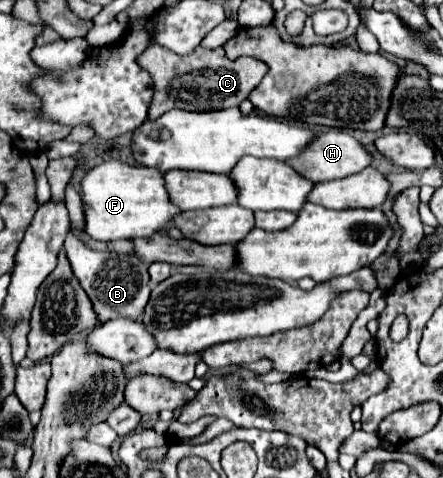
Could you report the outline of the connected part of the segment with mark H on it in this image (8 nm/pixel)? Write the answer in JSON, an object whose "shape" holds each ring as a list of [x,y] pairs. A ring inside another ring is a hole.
{"shape":[[[327,131],[327,133],[321,133],[313,143],[311,147],[307,147],[299,157],[295,159],[289,159],[287,163],[297,171],[301,173],[303,177],[319,183],[319,181],[331,181],[331,179],[339,179],[339,177],[349,177],[349,175],[355,175],[363,169],[367,169],[371,165],[373,157],[371,153],[355,139],[351,137],[349,133],[343,133],[343,131]]]}

